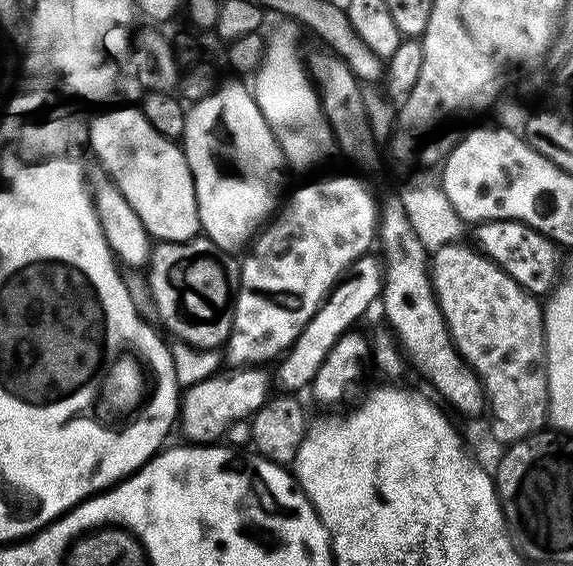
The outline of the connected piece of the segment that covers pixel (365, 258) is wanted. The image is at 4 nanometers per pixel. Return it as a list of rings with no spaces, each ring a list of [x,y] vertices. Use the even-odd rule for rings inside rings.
[[[376,253],[362,254],[349,265],[347,276],[342,277],[337,285],[330,290],[320,308],[307,320],[303,332],[293,341],[292,346],[285,351],[283,357],[276,363],[275,382],[282,386],[285,392],[301,392],[304,388],[312,387],[315,372],[319,372],[323,360],[327,360],[327,352],[335,348],[335,344],[354,329],[353,326],[369,309],[374,309],[380,299],[385,272],[383,263]]]

